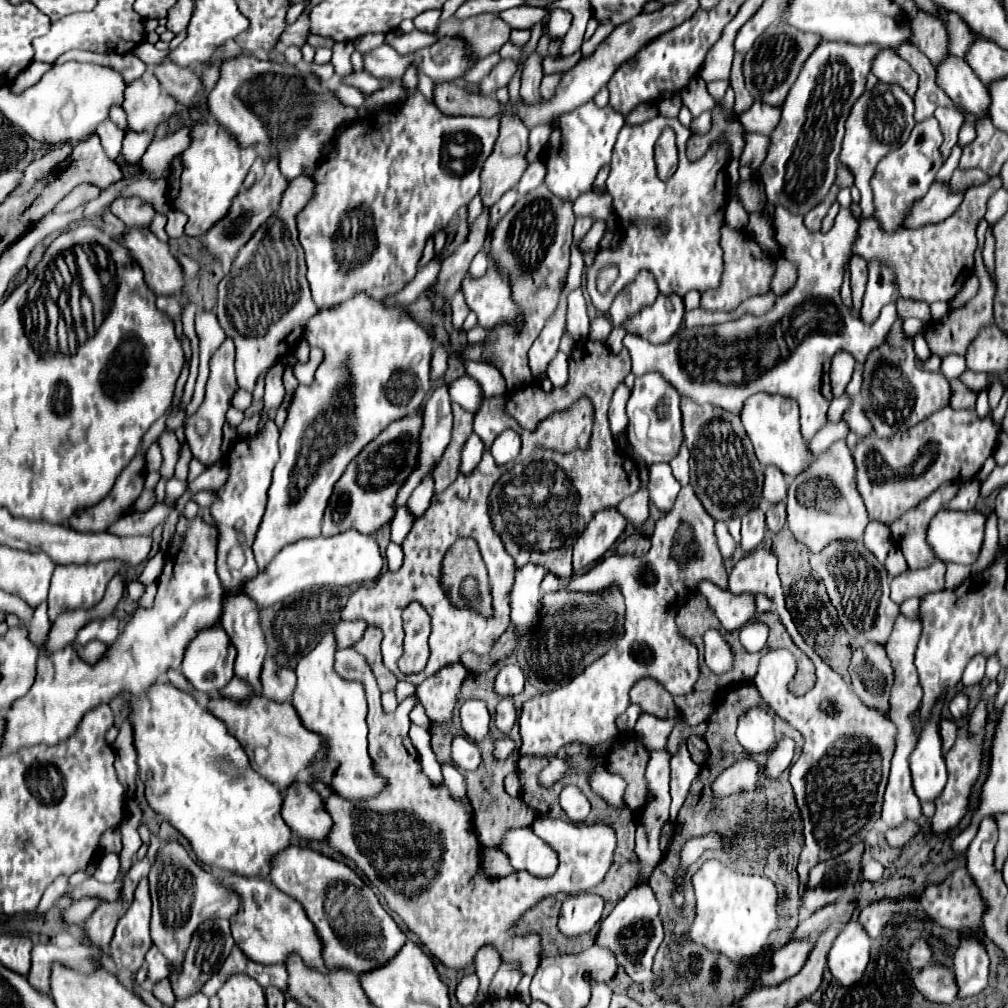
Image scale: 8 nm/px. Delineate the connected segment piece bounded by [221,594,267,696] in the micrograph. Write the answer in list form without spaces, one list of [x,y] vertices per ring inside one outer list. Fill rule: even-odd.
[[[237,594],[235,598],[231,598],[231,602],[227,602],[227,610],[223,612],[221,626],[225,628],[225,632],[231,638],[233,646],[237,648],[235,676],[251,686],[253,696],[261,696],[261,678],[259,676],[261,676],[265,654],[267,654],[267,646],[265,646],[265,636],[263,636],[261,626],[259,626],[257,606],[249,598],[243,598],[243,594]]]

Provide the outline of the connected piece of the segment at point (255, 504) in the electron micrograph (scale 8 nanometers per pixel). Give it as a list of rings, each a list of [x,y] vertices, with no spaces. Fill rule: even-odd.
[[[273,420],[267,422],[265,430],[251,436],[251,438],[239,438],[239,442],[233,446],[233,450],[227,454],[229,462],[229,480],[227,486],[219,490],[219,500],[211,506],[211,514],[215,518],[215,524],[219,526],[219,546],[217,546],[217,570],[221,582],[227,586],[227,590],[243,586],[243,578],[253,578],[259,568],[253,558],[253,540],[259,530],[265,504],[267,504],[267,490],[271,486],[271,472],[273,466],[279,460],[279,448],[277,448],[279,428]],[[241,546],[245,554],[245,564],[239,570],[231,570],[227,564],[227,554],[231,548]]]

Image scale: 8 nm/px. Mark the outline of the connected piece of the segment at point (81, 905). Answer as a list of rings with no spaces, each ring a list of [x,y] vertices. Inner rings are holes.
[[[81,898],[61,914],[61,920],[67,926],[77,924],[77,922],[85,922],[93,914],[95,908],[97,908],[97,898]]]

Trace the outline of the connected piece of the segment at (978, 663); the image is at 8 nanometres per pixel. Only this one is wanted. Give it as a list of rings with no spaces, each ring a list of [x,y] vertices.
[[[975,656],[967,664],[961,682],[963,682],[963,686],[975,686],[975,684],[979,684],[983,680],[983,676],[985,676],[985,658],[983,656]]]

